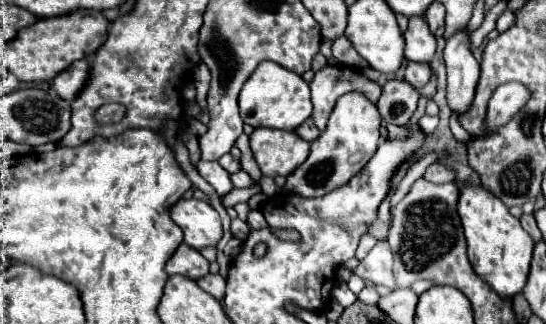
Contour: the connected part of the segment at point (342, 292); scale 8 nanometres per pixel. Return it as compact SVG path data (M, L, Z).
M340 281L336 287L334 287L334 293L332 293L332 301L340 303L342 307L350 307L354 301L356 301L356 295L348 289L346 281Z

